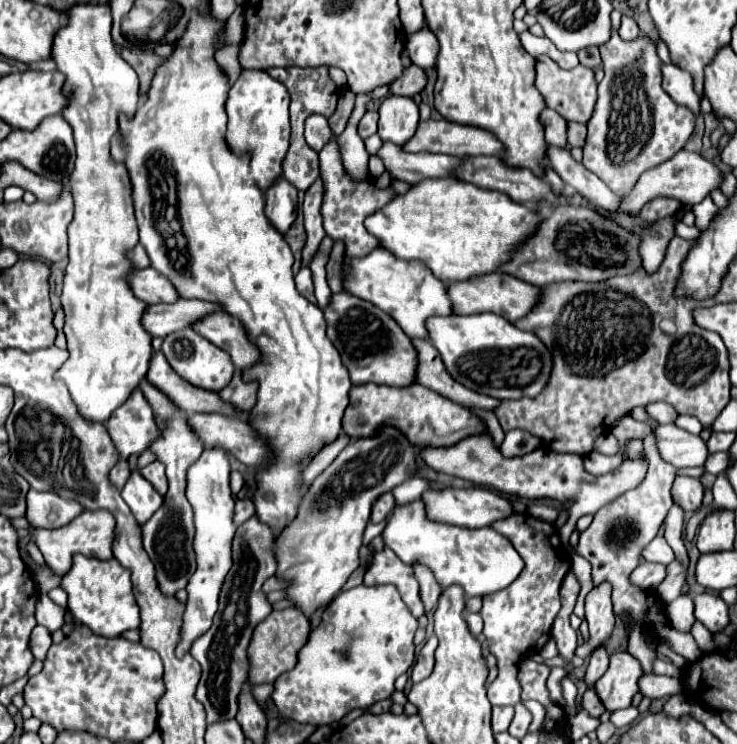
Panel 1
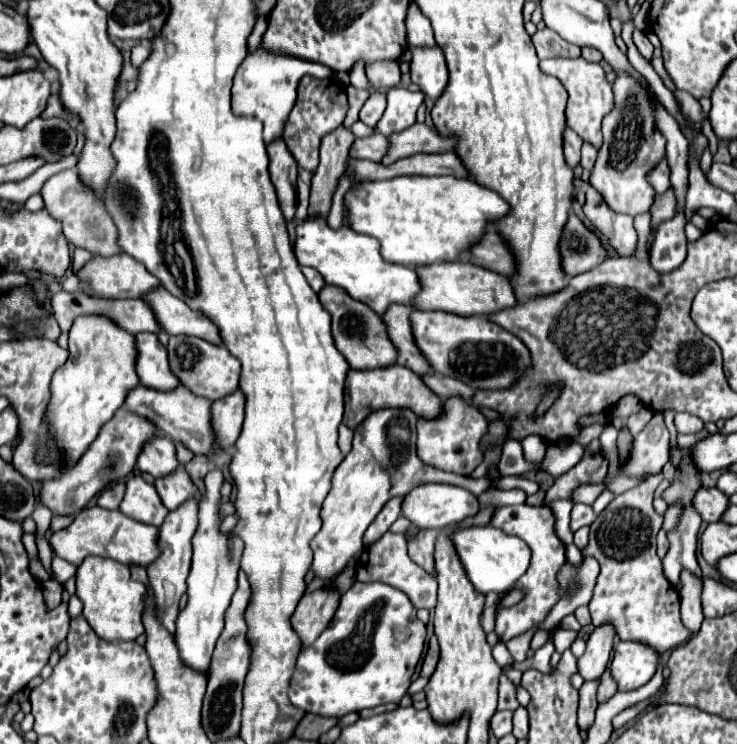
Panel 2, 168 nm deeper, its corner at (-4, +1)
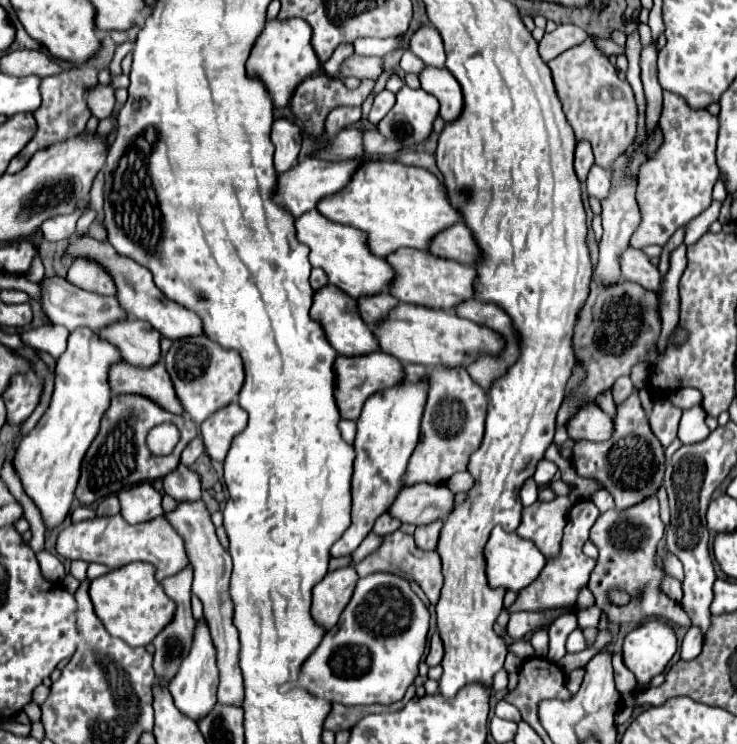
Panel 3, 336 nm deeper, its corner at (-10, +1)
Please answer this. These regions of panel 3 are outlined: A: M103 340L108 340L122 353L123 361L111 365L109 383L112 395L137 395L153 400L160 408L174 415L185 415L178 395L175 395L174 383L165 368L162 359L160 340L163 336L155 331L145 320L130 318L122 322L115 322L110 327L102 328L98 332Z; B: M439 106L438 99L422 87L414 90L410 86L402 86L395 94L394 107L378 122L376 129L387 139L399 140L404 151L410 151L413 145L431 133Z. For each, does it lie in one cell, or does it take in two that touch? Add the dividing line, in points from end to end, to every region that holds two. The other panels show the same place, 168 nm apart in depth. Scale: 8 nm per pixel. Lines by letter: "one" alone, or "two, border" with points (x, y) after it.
A: two, border (123, 361), (135, 367), (150, 367), (161, 361)
B: one

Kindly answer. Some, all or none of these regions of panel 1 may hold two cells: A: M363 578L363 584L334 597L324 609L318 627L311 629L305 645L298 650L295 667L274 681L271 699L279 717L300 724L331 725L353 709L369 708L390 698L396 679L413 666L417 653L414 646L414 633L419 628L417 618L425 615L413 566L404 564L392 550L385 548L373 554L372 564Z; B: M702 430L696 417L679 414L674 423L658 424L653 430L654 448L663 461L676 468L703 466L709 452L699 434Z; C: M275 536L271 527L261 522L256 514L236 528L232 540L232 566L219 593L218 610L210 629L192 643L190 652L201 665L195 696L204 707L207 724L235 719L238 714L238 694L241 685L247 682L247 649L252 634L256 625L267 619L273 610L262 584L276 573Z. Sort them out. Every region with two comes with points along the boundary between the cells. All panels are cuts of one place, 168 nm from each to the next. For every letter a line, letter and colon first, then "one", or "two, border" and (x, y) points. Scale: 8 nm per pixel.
A: two, border (363, 584), (391, 584), (416, 618)
B: two, border (674, 422), (679, 428), (693, 434), (698, 434)
C: one

